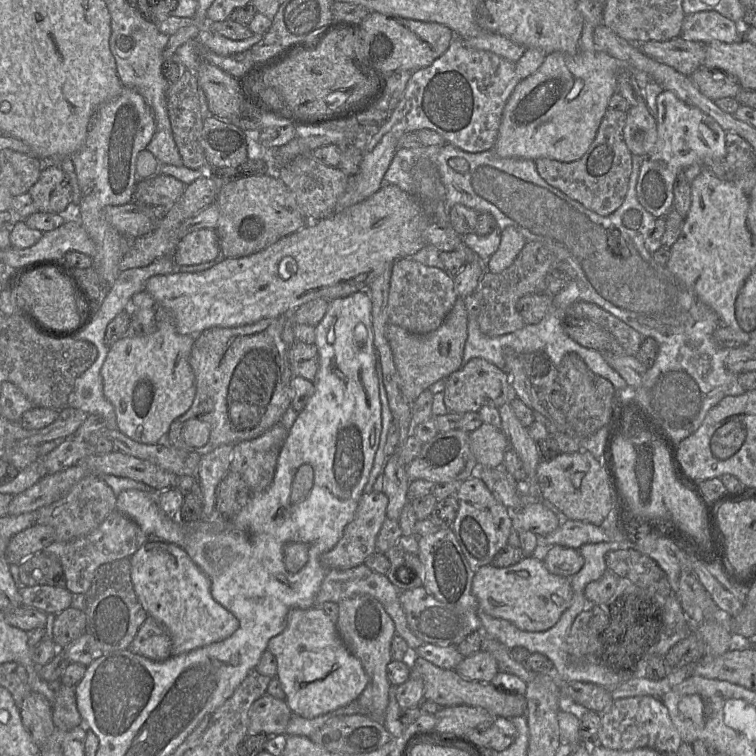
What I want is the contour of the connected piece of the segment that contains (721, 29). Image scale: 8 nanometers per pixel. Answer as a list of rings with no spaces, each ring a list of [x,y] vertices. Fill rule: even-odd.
[[[701,11],[684,17],[680,37],[704,44],[713,41],[734,43],[744,39],[742,30],[740,24],[716,11]]]

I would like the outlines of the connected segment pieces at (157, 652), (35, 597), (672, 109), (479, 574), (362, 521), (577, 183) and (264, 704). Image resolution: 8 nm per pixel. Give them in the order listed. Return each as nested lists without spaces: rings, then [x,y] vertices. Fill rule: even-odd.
[[[148,616],[129,649],[153,661],[163,661],[171,656],[171,648],[172,641],[165,627]]]
[[[37,585],[19,588],[24,606],[34,607],[50,616],[71,607],[73,594],[65,587]]]
[[[663,90],[657,96],[656,106],[658,139],[653,150],[643,159],[636,194],[645,210],[655,218],[661,218],[673,210],[673,186],[680,171],[693,164],[709,168],[724,159],[726,132],[713,118],[681,101],[669,90]]]
[[[533,555],[524,556],[518,563],[508,567],[480,567],[474,574],[472,593],[483,612],[529,632],[552,628],[573,599],[570,578],[551,573],[544,562]]]
[[[384,492],[363,493],[359,499],[353,520],[344,528],[338,543],[320,556],[321,564],[327,569],[347,570],[364,564],[366,558],[376,550],[376,539],[387,518],[388,498]]]
[[[608,108],[597,134],[579,160],[563,163],[548,158],[535,160],[539,175],[552,187],[600,216],[609,216],[624,202],[632,172],[632,154],[624,138],[627,113]]]
[[[265,693],[250,708],[248,733],[263,733],[267,736],[285,734],[291,715],[292,711],[286,700]]]

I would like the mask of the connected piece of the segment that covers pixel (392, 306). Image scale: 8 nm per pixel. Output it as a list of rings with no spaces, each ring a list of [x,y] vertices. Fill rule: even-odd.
[[[410,258],[393,263],[387,303],[388,324],[400,326],[413,334],[433,332],[441,326],[457,299],[454,277],[445,271]]]

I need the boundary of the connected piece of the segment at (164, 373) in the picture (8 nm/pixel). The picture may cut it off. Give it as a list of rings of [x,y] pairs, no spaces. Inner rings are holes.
[[[160,310],[155,332],[145,336],[128,333],[109,348],[101,368],[105,397],[113,405],[118,429],[142,444],[165,442],[171,423],[191,407],[196,394],[196,380],[189,363],[195,337],[177,332],[170,314]]]

